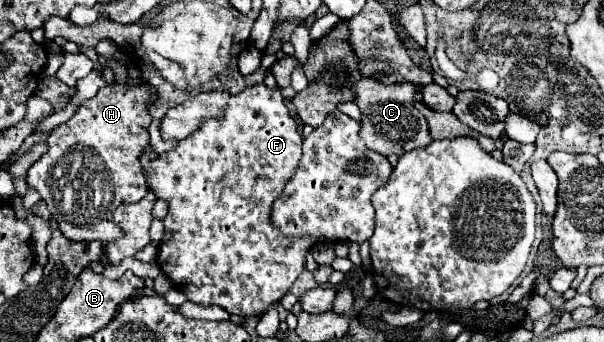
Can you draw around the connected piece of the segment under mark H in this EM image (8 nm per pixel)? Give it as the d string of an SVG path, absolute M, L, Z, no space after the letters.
M104 86L98 94L84 102L78 112L64 124L56 126L48 136L48 152L30 166L28 186L36 188L46 202L46 208L52 212L54 220L60 226L60 232L78 242L102 240L110 242L118 238L120 230L112 222L112 212L124 202L138 202L146 192L146 182L142 178L140 154L148 146L148 126L152 122L148 114L148 102L156 96L154 86Z

